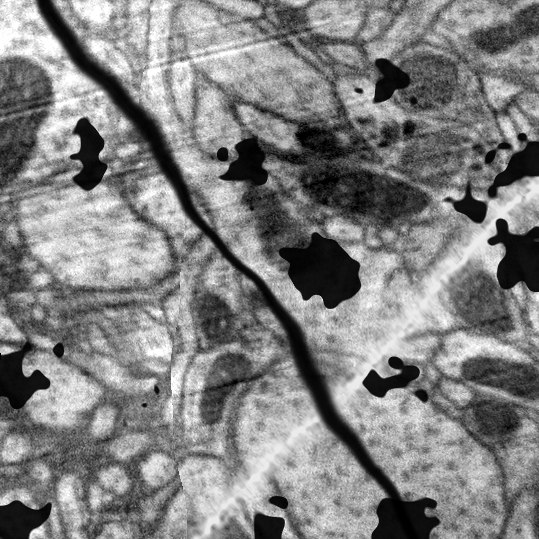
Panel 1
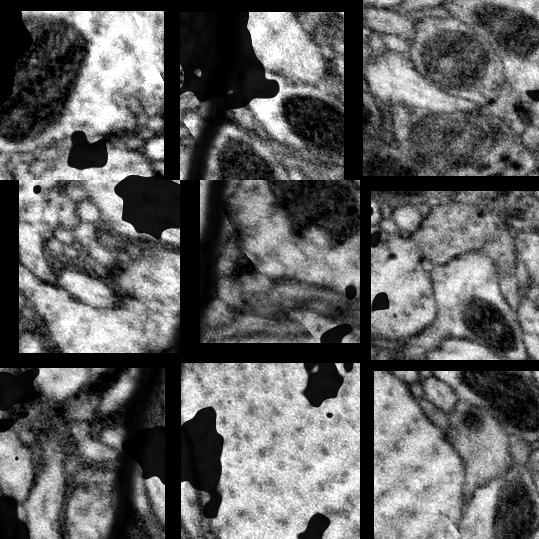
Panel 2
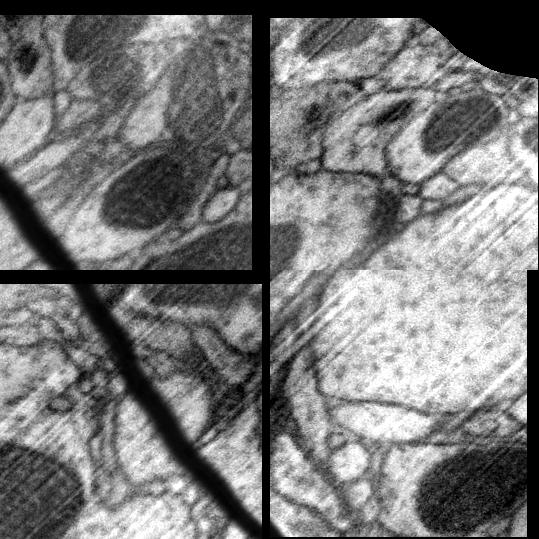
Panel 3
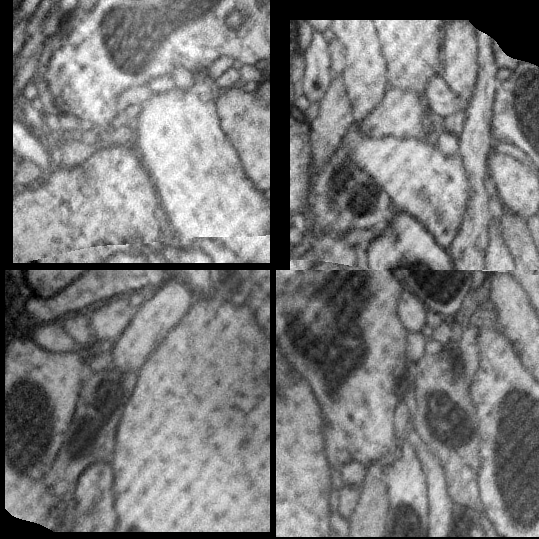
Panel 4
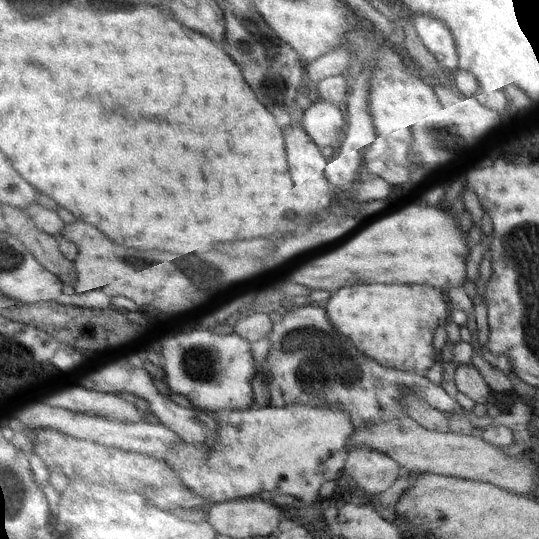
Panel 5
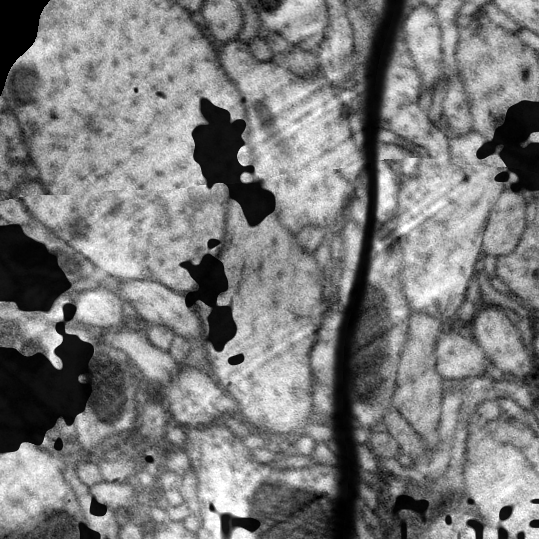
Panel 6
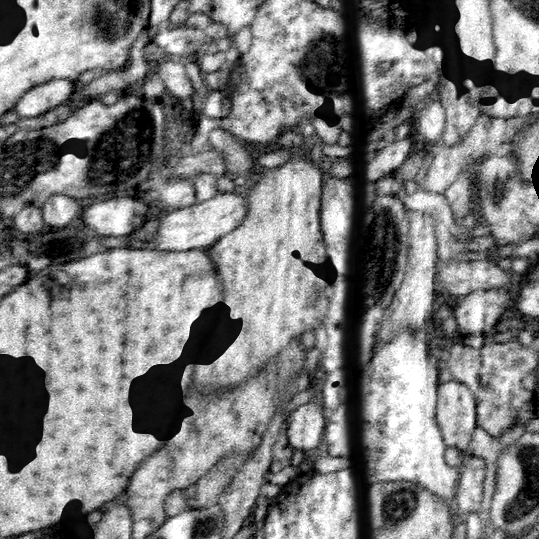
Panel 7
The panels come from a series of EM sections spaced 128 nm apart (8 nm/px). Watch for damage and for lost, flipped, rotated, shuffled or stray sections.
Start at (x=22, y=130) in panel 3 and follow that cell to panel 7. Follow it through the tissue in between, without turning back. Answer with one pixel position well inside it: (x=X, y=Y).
(x=454, y=418)

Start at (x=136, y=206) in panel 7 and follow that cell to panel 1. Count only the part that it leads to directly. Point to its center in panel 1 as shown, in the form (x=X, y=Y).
(x=158, y=468)

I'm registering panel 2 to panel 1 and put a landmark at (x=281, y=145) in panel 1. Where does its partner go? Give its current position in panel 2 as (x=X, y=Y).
(x=266, y=115)

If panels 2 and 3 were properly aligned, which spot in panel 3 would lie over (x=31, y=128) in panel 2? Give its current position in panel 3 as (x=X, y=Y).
(x=64, y=501)

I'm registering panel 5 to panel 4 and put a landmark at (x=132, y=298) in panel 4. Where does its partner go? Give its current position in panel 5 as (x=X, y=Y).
(x=333, y=141)

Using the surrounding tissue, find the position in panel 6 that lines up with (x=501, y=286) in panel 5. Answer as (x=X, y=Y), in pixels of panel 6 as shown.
(x=313, y=483)

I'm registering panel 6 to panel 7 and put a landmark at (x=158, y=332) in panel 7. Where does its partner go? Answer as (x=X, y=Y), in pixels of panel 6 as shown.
(x=185, y=204)

